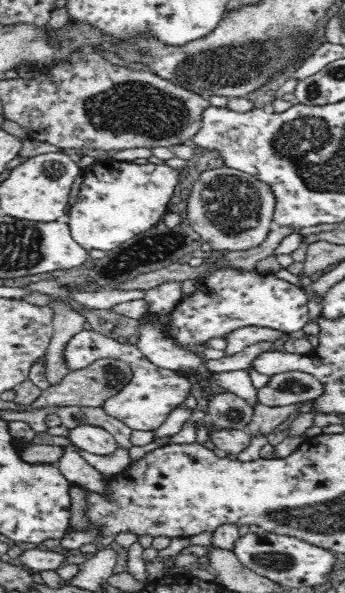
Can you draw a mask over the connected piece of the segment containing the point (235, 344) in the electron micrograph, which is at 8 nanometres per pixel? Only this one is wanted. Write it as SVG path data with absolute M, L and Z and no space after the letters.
M244 327L231 333L227 338L227 348L224 357L228 358L241 353L246 347L256 343L268 342L271 345L285 337L284 332L268 327Z

